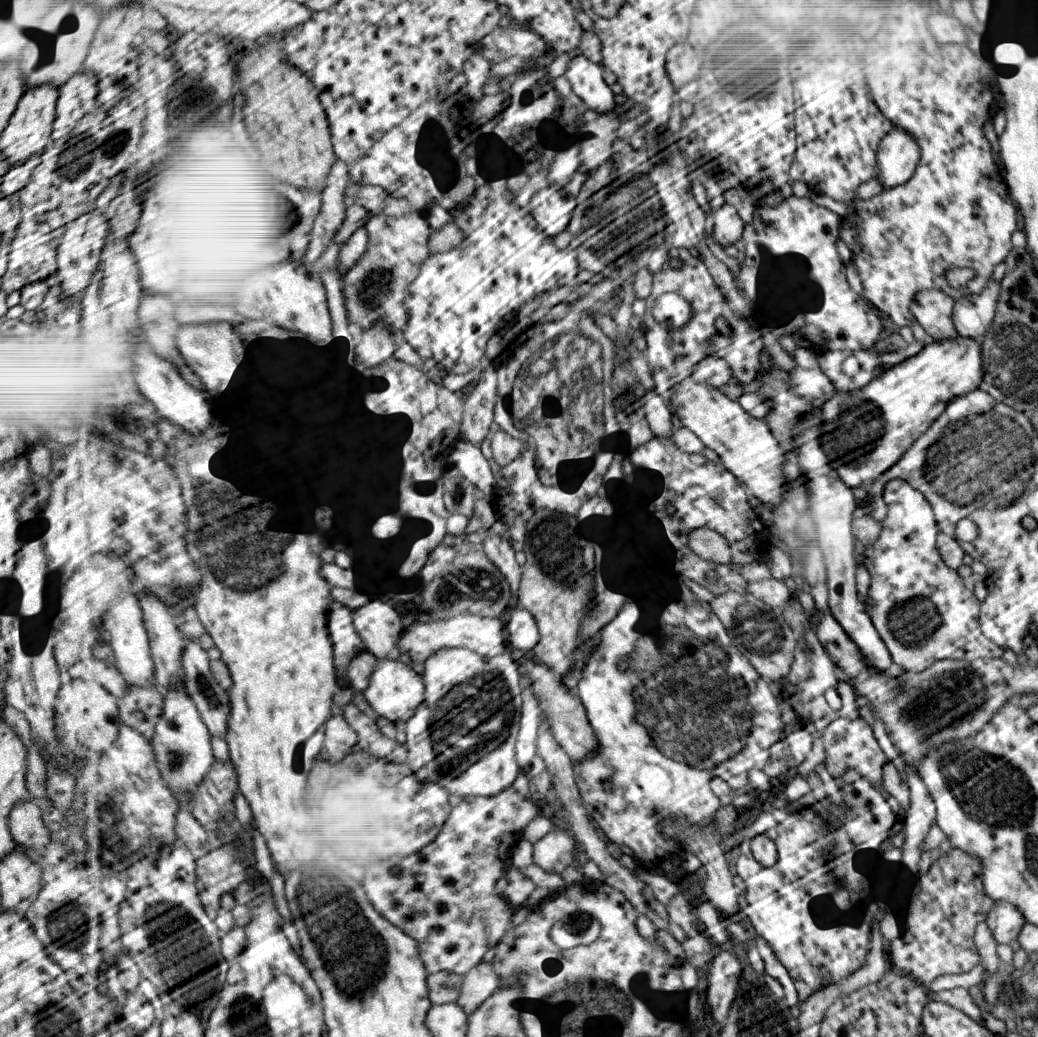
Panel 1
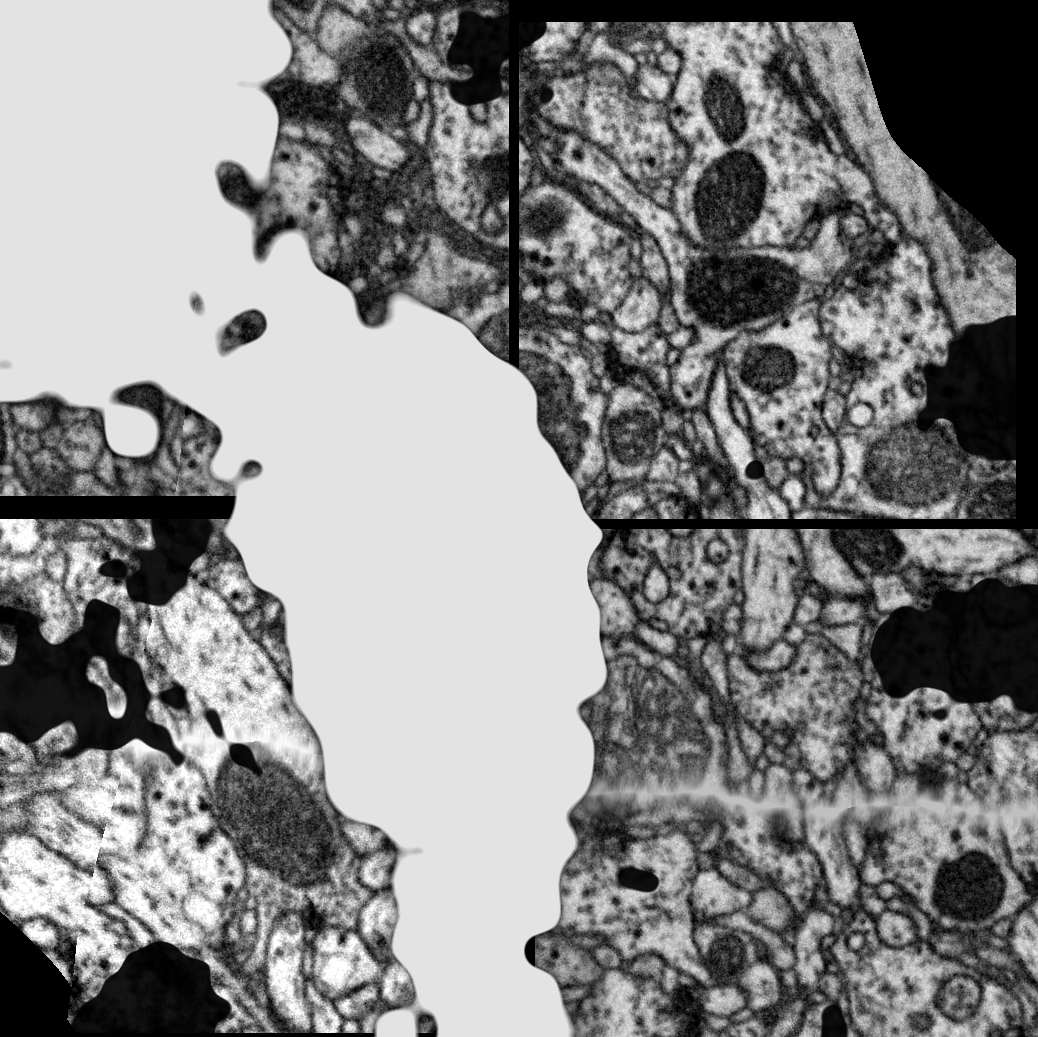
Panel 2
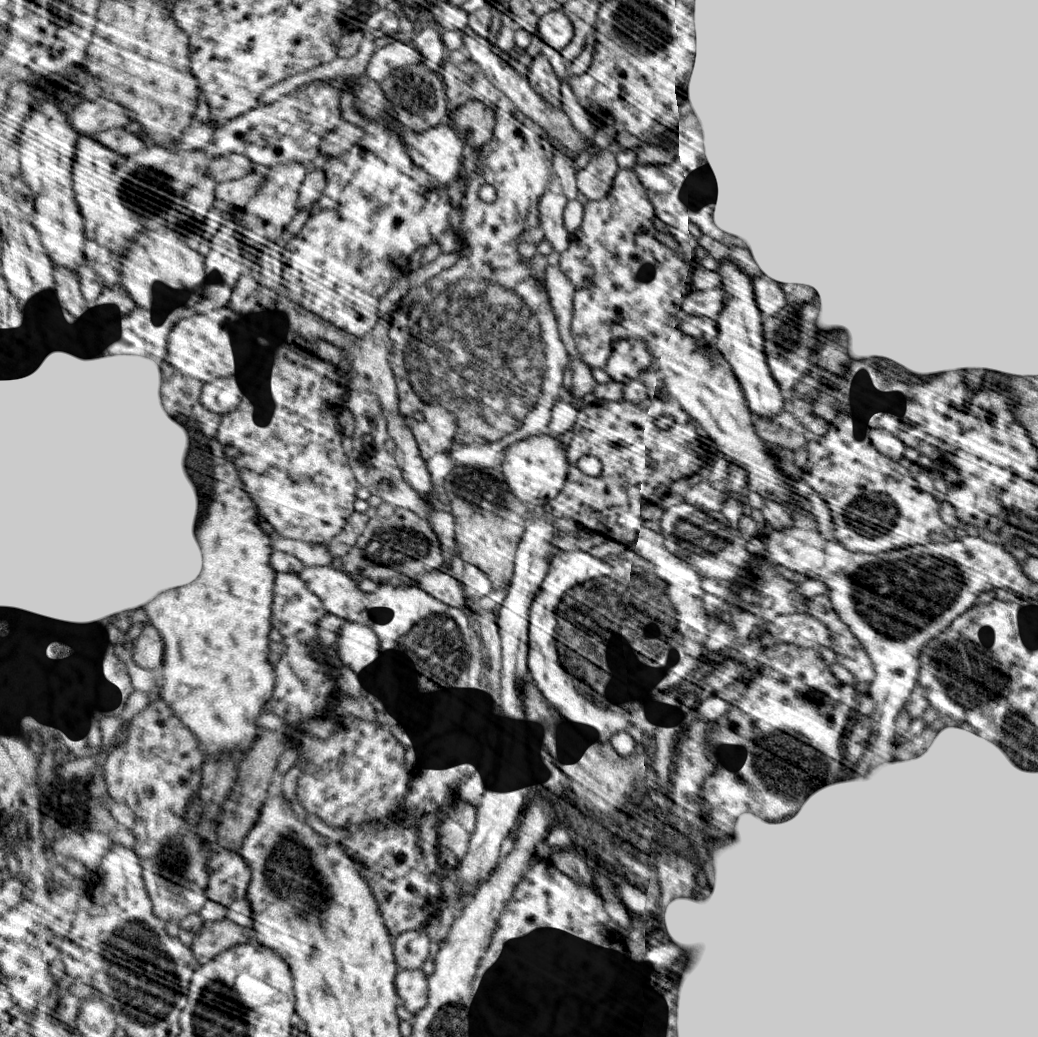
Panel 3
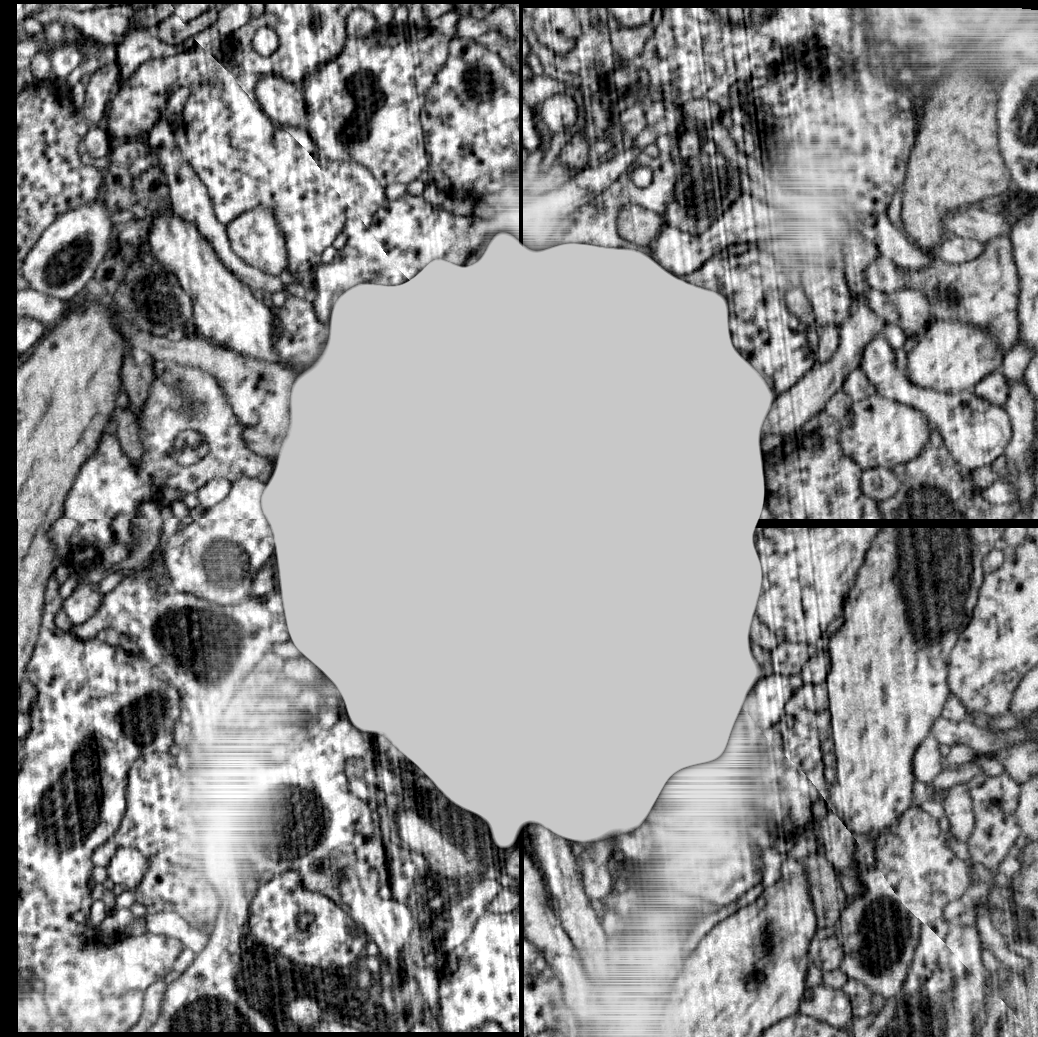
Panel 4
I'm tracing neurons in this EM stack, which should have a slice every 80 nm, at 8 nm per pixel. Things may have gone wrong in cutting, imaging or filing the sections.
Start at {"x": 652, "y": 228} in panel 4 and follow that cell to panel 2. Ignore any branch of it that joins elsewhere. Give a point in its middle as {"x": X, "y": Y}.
{"x": 771, "y": 905}

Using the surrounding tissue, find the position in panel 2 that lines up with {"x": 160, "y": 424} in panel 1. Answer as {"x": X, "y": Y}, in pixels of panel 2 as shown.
{"x": 261, "y": 915}

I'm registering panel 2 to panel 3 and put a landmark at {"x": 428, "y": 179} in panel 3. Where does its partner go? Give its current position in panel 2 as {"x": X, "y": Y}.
{"x": 690, "y": 889}

